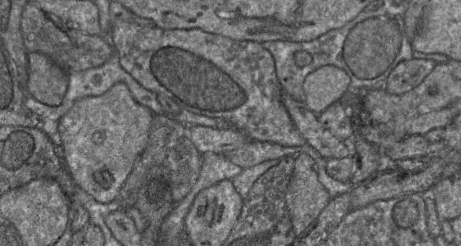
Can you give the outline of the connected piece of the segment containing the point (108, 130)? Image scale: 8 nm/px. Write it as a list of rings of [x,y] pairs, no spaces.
[[[123,82],[116,83],[100,96],[77,100],[60,118],[58,124],[64,159],[76,185],[100,203],[116,200],[137,158],[146,148],[153,116],[148,107],[135,101],[128,86]]]

